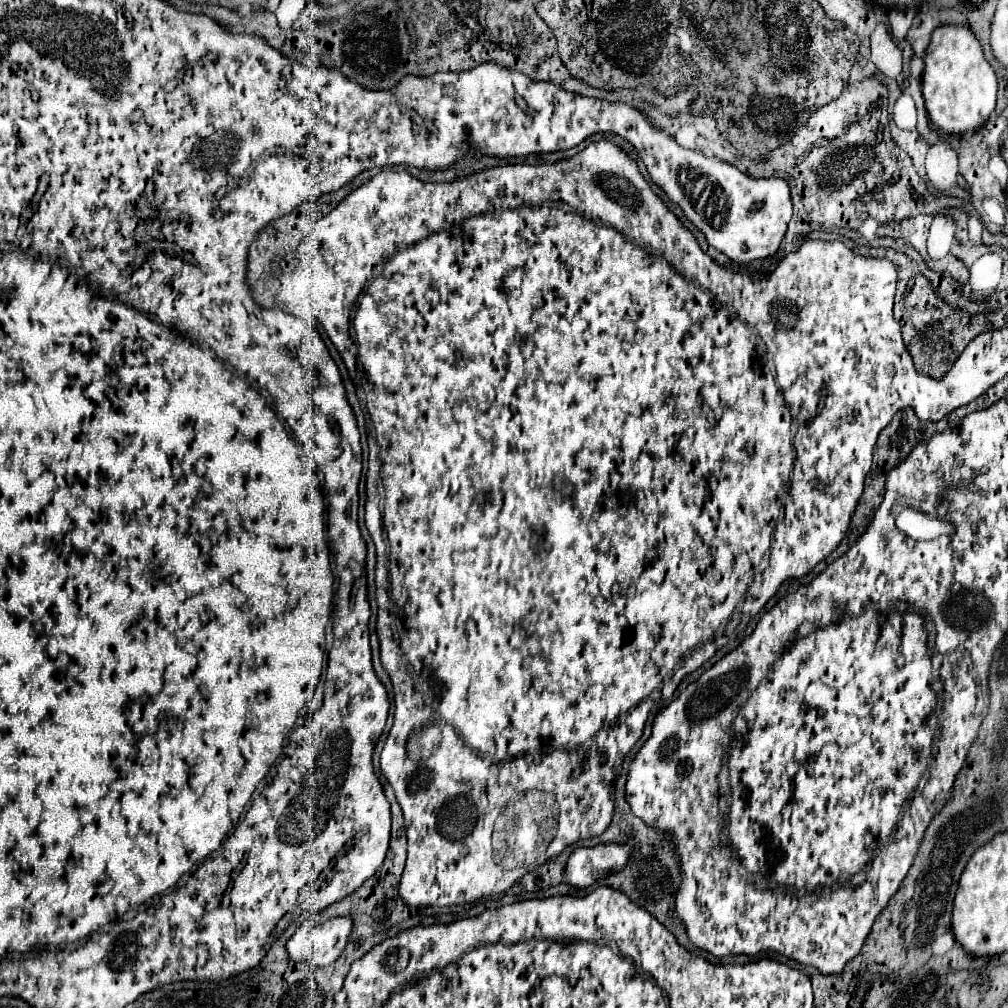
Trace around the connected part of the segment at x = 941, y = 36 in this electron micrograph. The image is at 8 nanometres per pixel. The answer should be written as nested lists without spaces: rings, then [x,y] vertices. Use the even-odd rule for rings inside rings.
[[[942,25],[932,33],[932,41],[926,49],[926,57],[924,57],[924,73],[922,73],[922,95],[926,101],[926,111],[928,111],[928,119],[930,125],[946,135],[960,135],[966,131],[974,131],[978,127],[982,127],[990,113],[996,107],[996,91],[998,91],[998,83],[996,83],[996,75],[992,65],[986,61],[982,47],[978,43],[978,39],[974,37],[974,33],[970,31],[970,27],[964,25]]]

